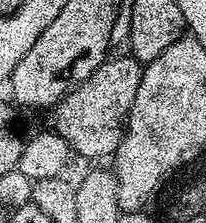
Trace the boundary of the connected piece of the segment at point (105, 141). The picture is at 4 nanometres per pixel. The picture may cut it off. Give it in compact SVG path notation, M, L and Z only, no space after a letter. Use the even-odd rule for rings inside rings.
M112 56L94 70L86 82L82 82L69 96L63 96L51 109L51 127L76 152L88 162L96 162L99 156L111 157L124 137L124 125L130 106L134 106L134 94L138 94L138 82L142 82L143 67L135 56Z

